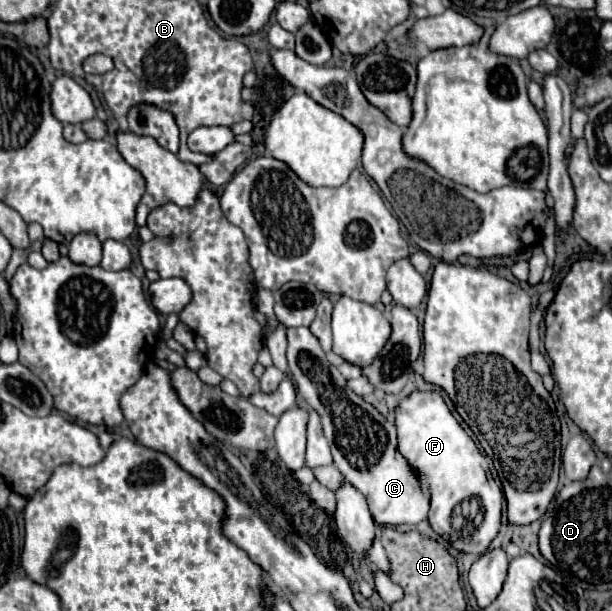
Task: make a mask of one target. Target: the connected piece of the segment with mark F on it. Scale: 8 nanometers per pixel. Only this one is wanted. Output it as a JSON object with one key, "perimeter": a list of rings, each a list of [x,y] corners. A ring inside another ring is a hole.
{"perimeter":[[[413,390],[407,398],[403,398],[397,406],[397,434],[399,434],[399,452],[407,458],[411,468],[421,476],[423,486],[427,484],[431,496],[429,524],[431,528],[443,536],[453,548],[463,552],[483,554],[491,540],[497,536],[501,525],[502,502],[504,494],[489,472],[489,462],[479,452],[475,442],[467,436],[461,424],[453,418],[447,408],[443,396],[435,390]],[[465,498],[477,498],[485,508],[483,522],[469,538],[459,538],[459,534],[451,526],[451,510],[463,502]]]}

